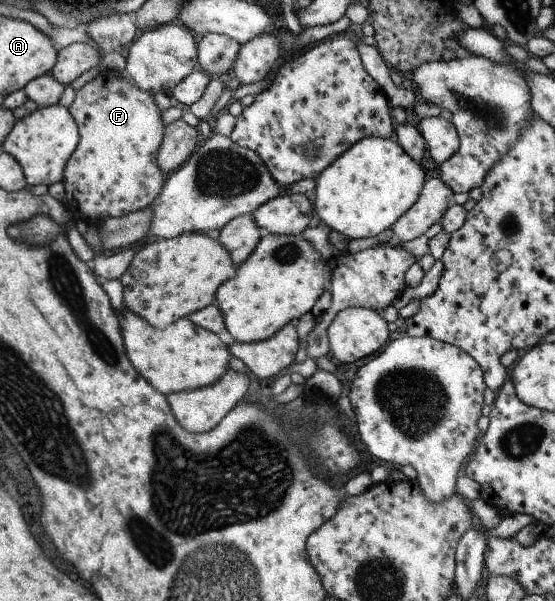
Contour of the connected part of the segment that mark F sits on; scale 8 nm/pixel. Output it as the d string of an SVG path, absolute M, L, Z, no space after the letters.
M99 70L97 77L76 91L68 111L77 123L80 141L63 171L67 197L75 199L85 219L101 223L107 218L121 218L147 208L161 193L165 177L157 167L157 151L163 142L165 125L154 95L141 91L124 73Z

